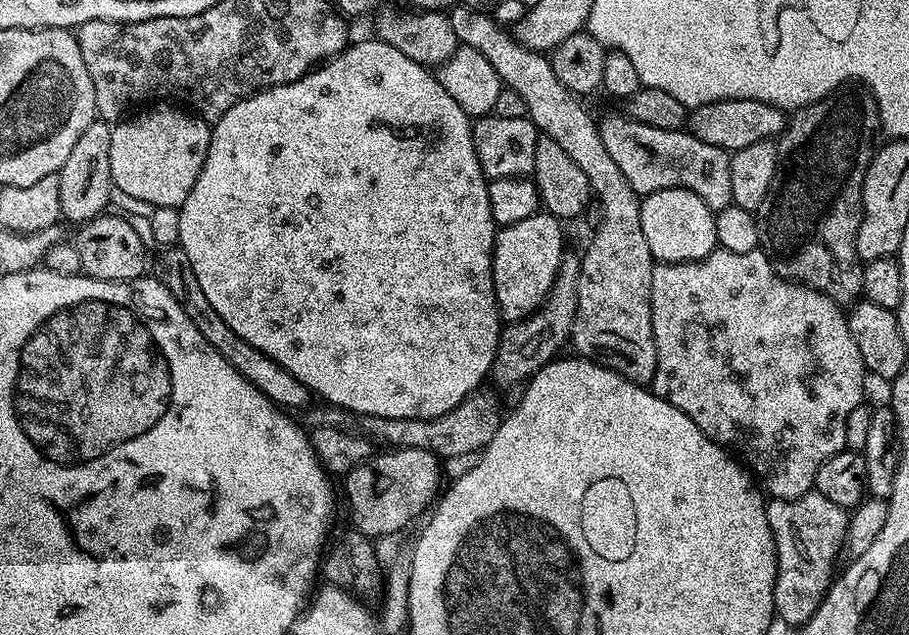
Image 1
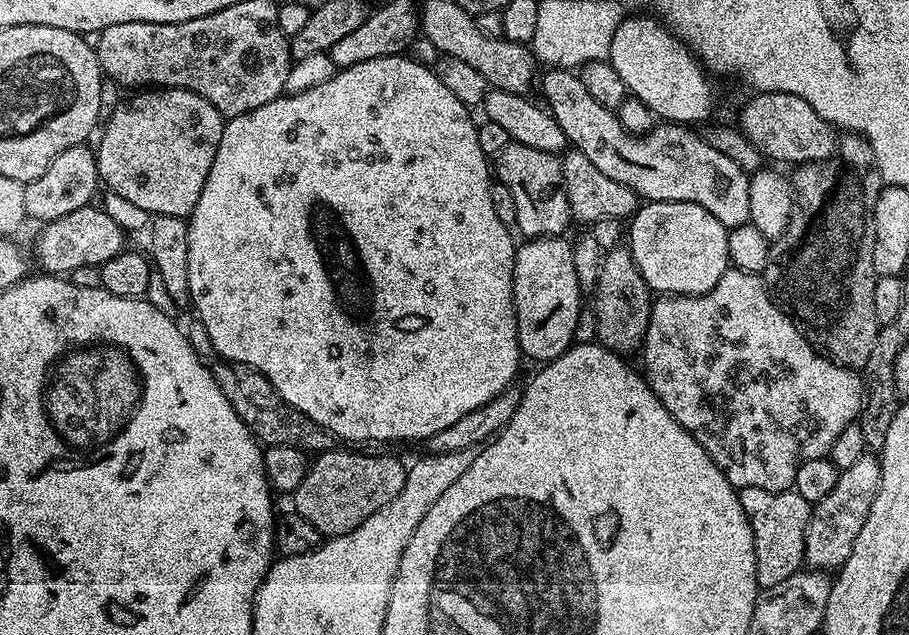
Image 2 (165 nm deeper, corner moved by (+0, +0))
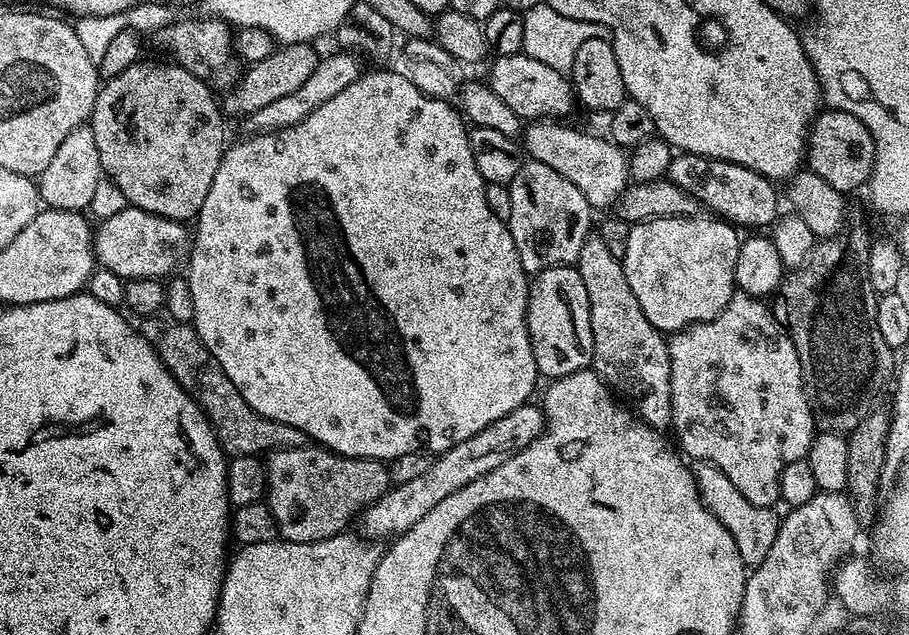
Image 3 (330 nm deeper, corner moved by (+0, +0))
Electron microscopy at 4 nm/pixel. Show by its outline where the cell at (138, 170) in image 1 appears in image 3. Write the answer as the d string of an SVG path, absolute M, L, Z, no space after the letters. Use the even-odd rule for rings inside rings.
M144 58L117 76L105 79L94 102L90 126L98 142L104 176L117 184L131 207L162 218L192 222L200 215L202 202L206 202L206 194L210 194L210 185L214 183L214 174L218 174L218 162L224 157L226 116L217 93L202 78L194 78L190 70L178 63L167 63Z

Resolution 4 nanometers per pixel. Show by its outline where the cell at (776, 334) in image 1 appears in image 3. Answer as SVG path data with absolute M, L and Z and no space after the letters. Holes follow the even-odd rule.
M737 291L736 295L730 298L726 310L718 314L718 318L692 324L689 328L684 328L681 332L673 332L667 337L670 354L670 398L672 399L670 428L671 431L676 431L677 441L675 440L675 443L685 457L693 456L693 461L718 466L718 470L722 470L722 474L726 474L726 478L730 478L730 482L738 486L738 491L742 493L742 498L746 498L746 502L754 502L754 506L772 508L780 500L782 470L790 462L798 462L807 457L812 445L812 437L816 435L818 429L812 417L812 408L808 405L808 396L804 393L804 379L802 378L802 366L798 362L798 350L794 350L794 342L788 337L781 321L777 317L775 320L771 310L764 304L767 303L763 299Z

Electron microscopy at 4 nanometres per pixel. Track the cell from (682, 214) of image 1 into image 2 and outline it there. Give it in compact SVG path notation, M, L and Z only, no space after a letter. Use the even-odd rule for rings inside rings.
M649 200L641 203L630 217L626 228L626 247L631 252L642 278L656 294L669 296L701 296L714 286L730 266L728 263L728 229L702 206L694 202Z

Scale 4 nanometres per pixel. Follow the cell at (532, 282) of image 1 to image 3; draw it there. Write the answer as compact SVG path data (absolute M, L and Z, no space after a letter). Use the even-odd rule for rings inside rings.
M554 266L535 273L528 290L528 337L536 371L549 381L591 365L590 298L586 298L586 285L575 266Z

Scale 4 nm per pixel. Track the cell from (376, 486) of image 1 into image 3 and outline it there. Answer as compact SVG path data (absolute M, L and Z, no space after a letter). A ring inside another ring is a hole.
M323 446L277 448L266 460L266 503L273 516L275 531L285 542L318 542L341 535L348 522L359 517L390 487L388 469L383 460L363 460L361 456L340 456Z

